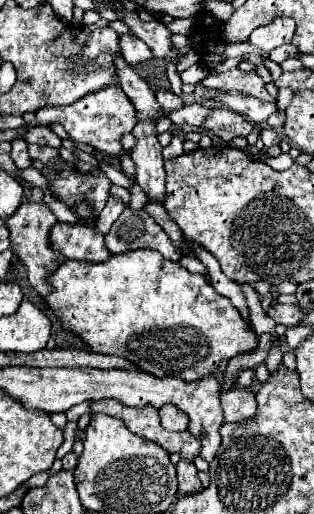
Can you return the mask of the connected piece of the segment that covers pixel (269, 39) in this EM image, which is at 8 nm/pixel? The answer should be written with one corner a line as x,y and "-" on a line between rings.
281,17
277,21
273,21
271,25
265,25
263,29
255,29
251,35
249,35
249,43
259,47
261,51
271,51
279,45
285,45
291,41
293,37
293,31
295,31
295,25
293,25
293,19
289,17

